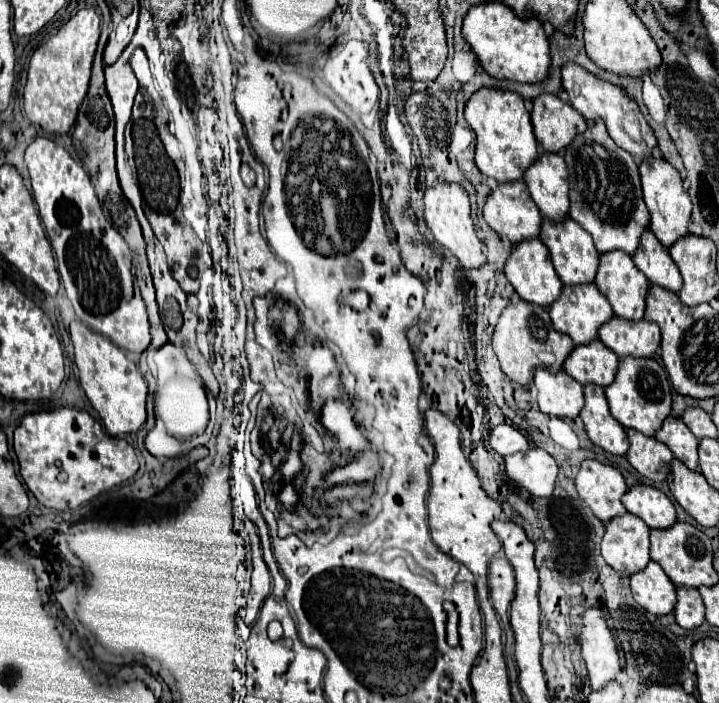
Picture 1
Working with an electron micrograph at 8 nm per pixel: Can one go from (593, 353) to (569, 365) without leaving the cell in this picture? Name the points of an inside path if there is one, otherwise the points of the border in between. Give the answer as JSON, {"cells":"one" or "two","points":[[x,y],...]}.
{"cells":"one","points":[[577,356]]}

